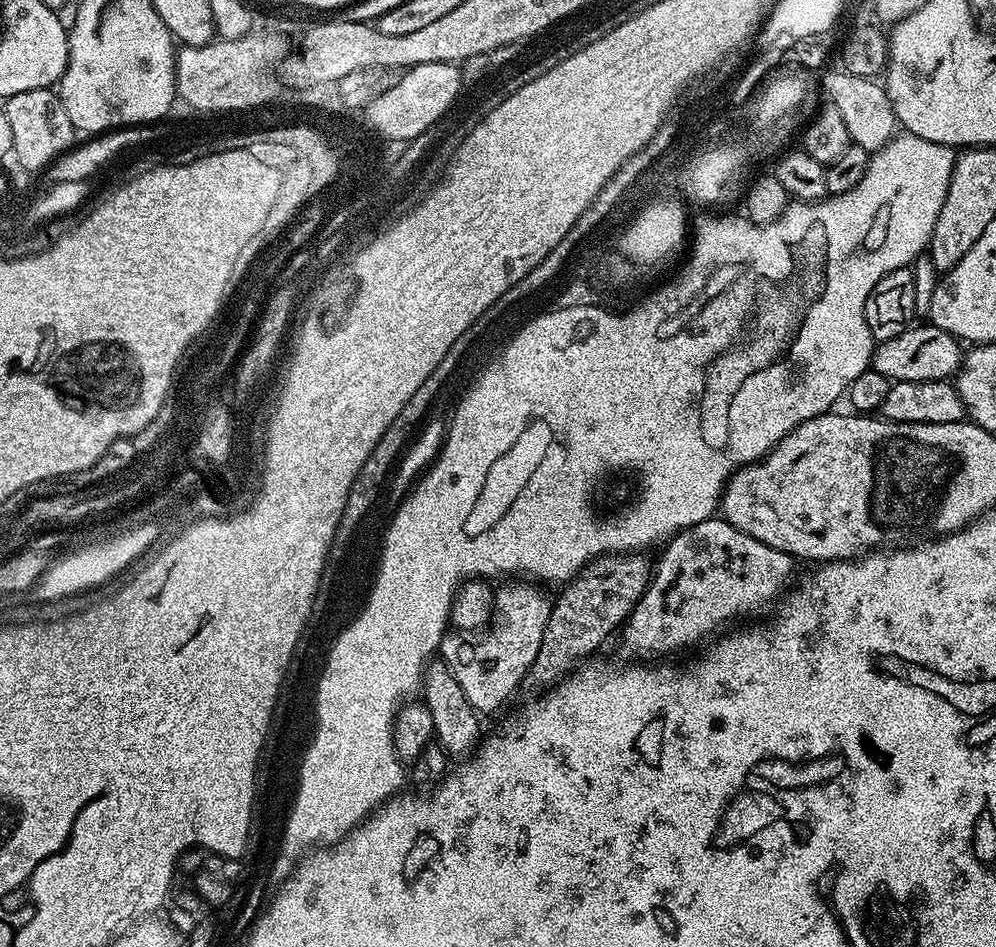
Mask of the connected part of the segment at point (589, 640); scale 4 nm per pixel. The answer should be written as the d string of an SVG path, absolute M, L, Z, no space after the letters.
M613 554L599 556L592 563L587 564L576 576L567 581L559 589L560 597L552 600L550 618L546 622L546 630L542 634L542 646L538 646L538 658L534 658L534 666L526 674L523 682L525 689L539 693L553 686L559 685L569 672L589 659L591 652L596 652L604 644L604 639L612 631L619 629L634 610L634 606L642 598L648 588L648 581L652 579L653 565L648 564L644 554Z

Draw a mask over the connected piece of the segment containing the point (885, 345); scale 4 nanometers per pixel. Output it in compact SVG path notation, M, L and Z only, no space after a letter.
M931 322L908 327L898 338L881 340L872 349L871 371L885 376L889 382L951 381L962 367L962 344L955 336L938 330Z

